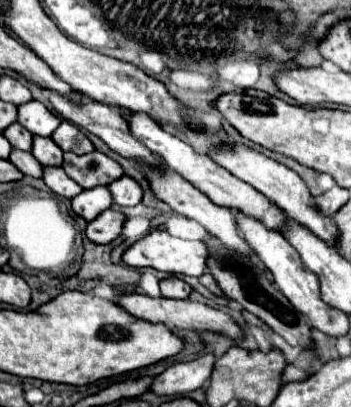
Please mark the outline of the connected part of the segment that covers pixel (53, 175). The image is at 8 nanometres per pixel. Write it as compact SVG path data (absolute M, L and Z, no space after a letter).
M46 167L44 169L44 183L50 187L52 193L56 193L56 195L60 195L64 199L72 199L82 191L82 187L78 187L78 183L74 183L62 171L62 167Z

